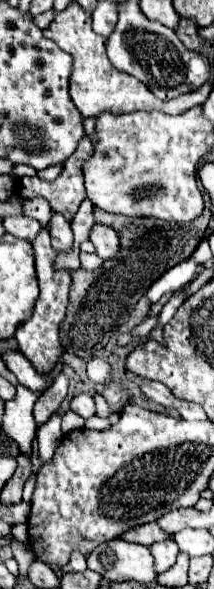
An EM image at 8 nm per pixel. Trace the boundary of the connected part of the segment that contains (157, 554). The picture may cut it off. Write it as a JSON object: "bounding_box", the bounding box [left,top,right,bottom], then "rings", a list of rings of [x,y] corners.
{"bounding_box":[149,539,179,573],"rings":[[[165,539],[165,541],[153,543],[149,549],[151,549],[153,557],[155,557],[157,573],[163,573],[163,571],[167,571],[169,567],[175,565],[175,557],[177,557],[179,549],[177,549],[177,543],[173,539]]]}

